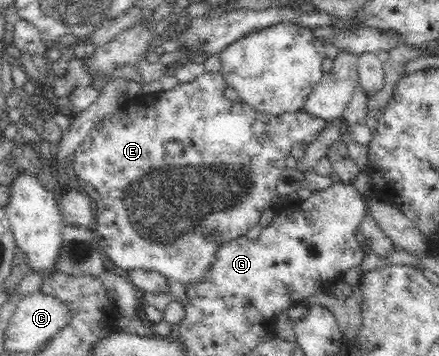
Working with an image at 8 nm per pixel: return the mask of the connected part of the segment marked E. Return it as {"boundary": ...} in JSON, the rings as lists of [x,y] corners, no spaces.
{"boundary":[[[206,71],[196,77],[196,80],[192,80],[192,82],[179,82],[171,90],[133,96],[126,103],[121,104],[114,114],[97,122],[92,127],[92,130],[88,132],[87,137],[83,138],[82,142],[79,142],[78,148],[70,158],[70,173],[73,179],[80,184],[80,190],[93,200],[93,206],[95,207],[93,223],[95,240],[98,242],[100,249],[103,250],[108,264],[113,268],[120,268],[120,270],[125,270],[127,273],[131,271],[146,271],[148,273],[156,271],[174,282],[180,282],[183,286],[196,286],[196,284],[206,281],[206,278],[209,278],[210,270],[213,270],[212,265],[217,262],[219,249],[236,241],[241,236],[245,236],[249,228],[258,224],[264,210],[275,208],[274,202],[277,198],[276,182],[278,182],[282,169],[286,167],[284,162],[290,155],[293,144],[306,145],[314,142],[326,126],[338,126],[341,130],[341,137],[345,140],[352,134],[353,124],[350,124],[344,117],[326,120],[310,115],[308,111],[303,109],[285,112],[278,116],[266,114],[256,109],[256,107],[244,103],[242,100],[232,102],[232,100],[226,98],[222,93],[226,87],[227,84],[222,71]]]}

